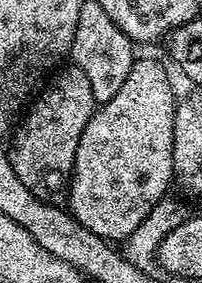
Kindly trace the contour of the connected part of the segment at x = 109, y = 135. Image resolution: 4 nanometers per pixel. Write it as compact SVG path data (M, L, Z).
M153 58L134 59L131 72L128 73L127 79L119 88L119 92L111 98L111 100L102 103L97 110L94 111L91 120L87 122L87 127L83 130L83 136L80 137L79 146L76 149L76 160L73 165L73 173L70 174L70 180L67 184L69 190L68 209L73 218L77 222L83 224L88 231L94 232L97 236L105 241L123 242L131 233L136 230L137 226L143 222L145 216L151 212L155 204L163 197L168 195L169 186L172 187L175 175L174 170L174 116L176 114L177 99L175 100L175 92L173 84L169 78L168 72L164 66Z

